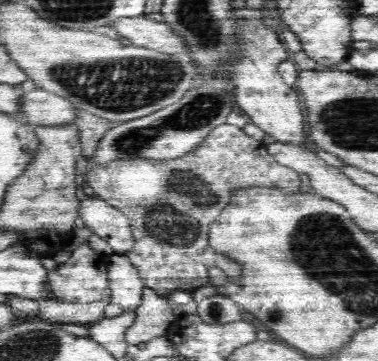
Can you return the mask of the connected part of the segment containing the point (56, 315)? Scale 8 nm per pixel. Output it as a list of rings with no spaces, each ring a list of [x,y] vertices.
[[[43,299],[37,300],[40,311],[36,317],[50,323],[61,325],[63,323],[75,323],[89,326],[93,322],[102,320],[104,311],[108,307],[108,301],[103,303],[68,303],[68,302],[48,302]]]

